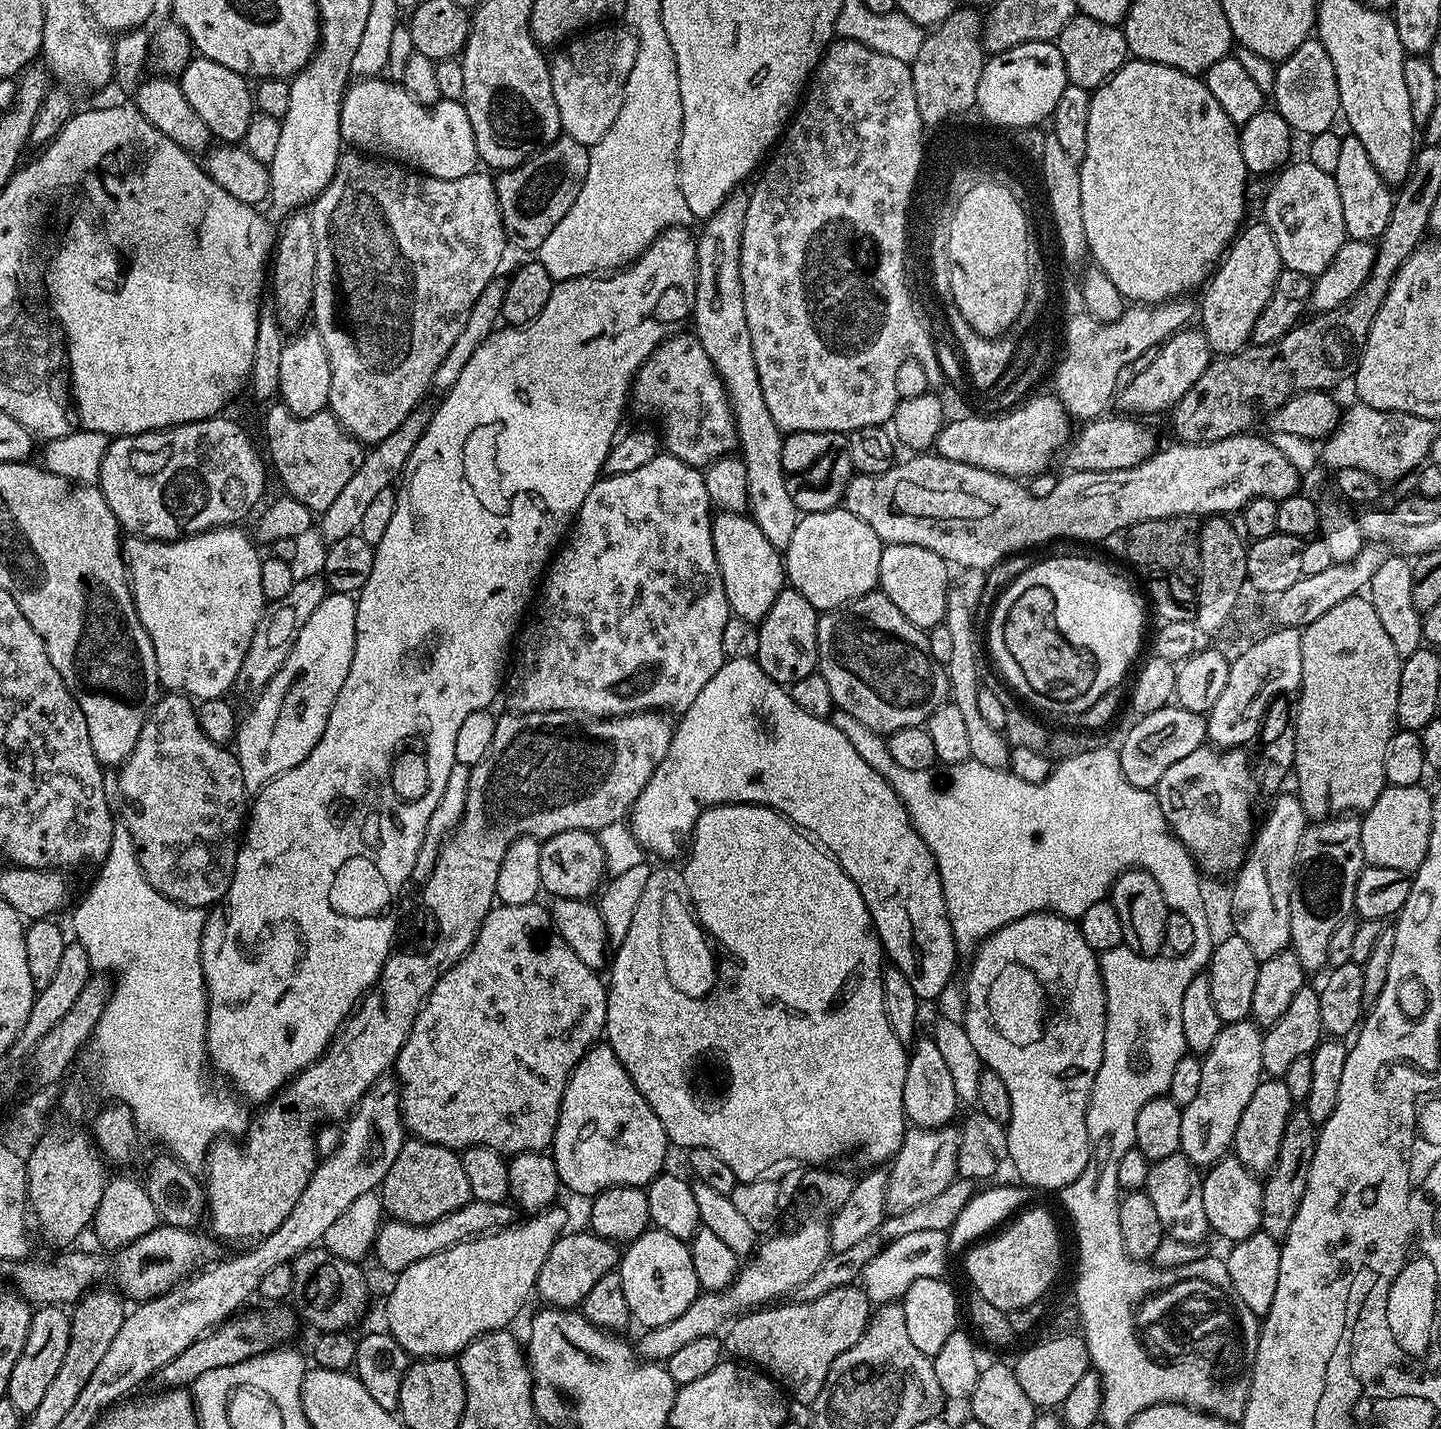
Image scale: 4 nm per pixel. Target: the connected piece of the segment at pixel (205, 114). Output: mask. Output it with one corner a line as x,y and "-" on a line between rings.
197,55
188,61
188,65
178,77
178,83
182,94
186,94
186,102
190,102
198,118
206,122
217,141
226,144
243,141
246,126
249,125
254,111
254,92
245,77
218,62

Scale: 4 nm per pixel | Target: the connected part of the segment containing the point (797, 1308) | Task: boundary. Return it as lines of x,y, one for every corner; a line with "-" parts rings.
853,1284
830,1290
812,1302
786,1302
747,1311
729,1323
722,1338
725,1353
766,1371
795,1400
810,1406
825,1386
826,1375
839,1354
854,1346
865,1332
872,1303
863,1287

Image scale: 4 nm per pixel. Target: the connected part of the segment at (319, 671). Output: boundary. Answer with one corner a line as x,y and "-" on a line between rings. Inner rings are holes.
329,591
318,610
310,614
298,634
286,662
259,693
248,717
239,721
234,741
234,755
242,766
244,787
259,790
278,774
298,766
318,746
322,730
330,718
334,698
350,674
356,641
355,595

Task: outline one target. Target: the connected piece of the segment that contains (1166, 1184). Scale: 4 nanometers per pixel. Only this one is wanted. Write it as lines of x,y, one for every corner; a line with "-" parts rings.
1181,1151
1175,1152
1170,1158
1155,1161
1151,1165
1146,1191
1150,1202
1154,1202
1165,1233
1171,1239
1191,1244
1204,1244
1207,1236
1210,1236
1206,1209
1202,1206
1203,1185
1201,1169
1191,1164

